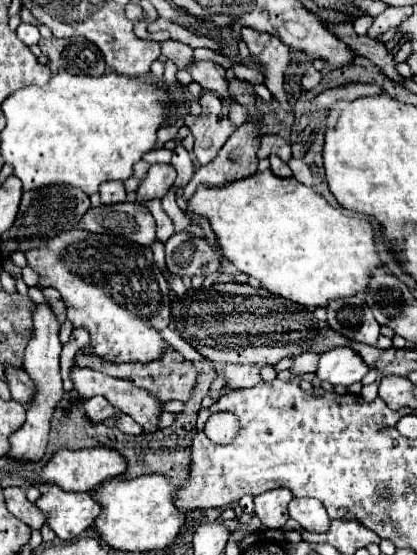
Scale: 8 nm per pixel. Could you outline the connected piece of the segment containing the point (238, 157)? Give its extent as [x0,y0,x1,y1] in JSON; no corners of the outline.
[182,123,260,203]

